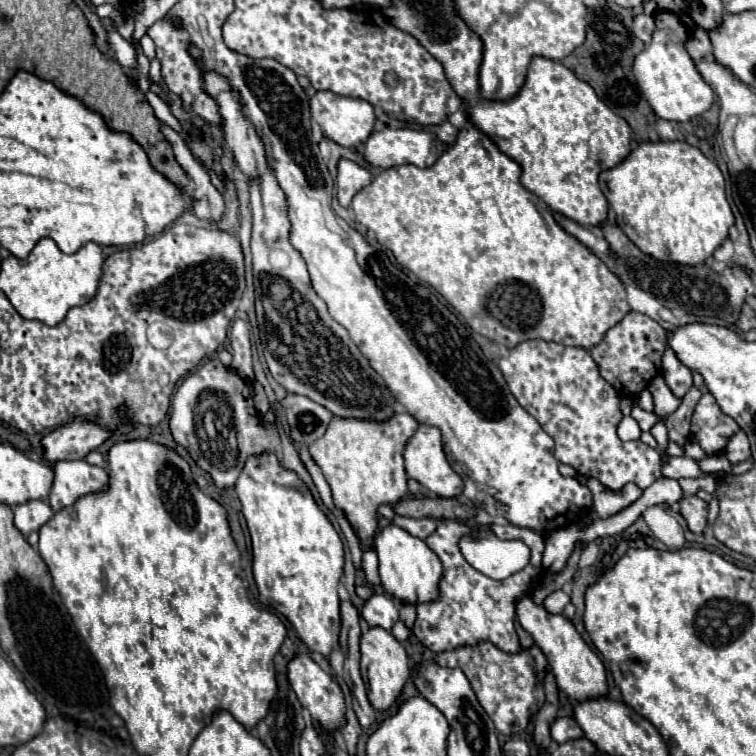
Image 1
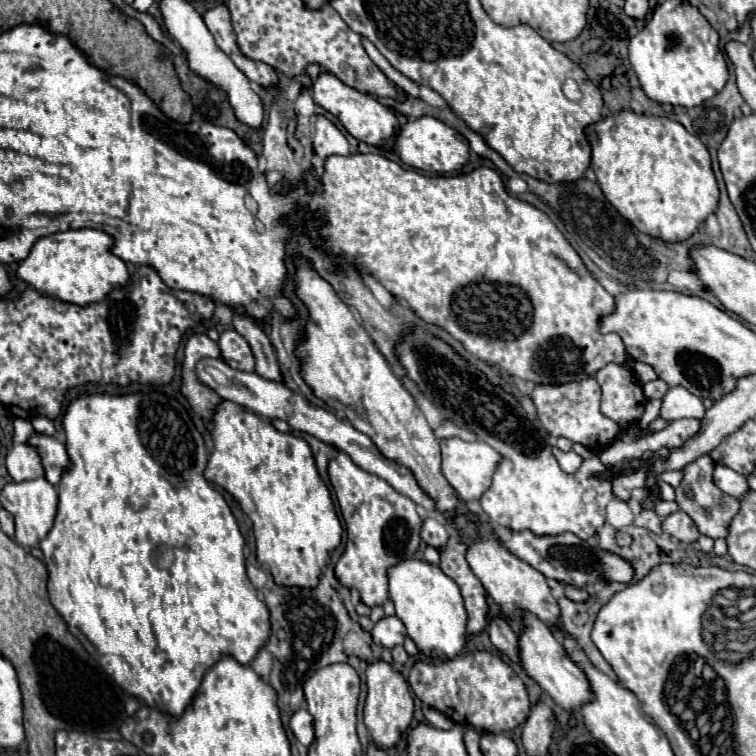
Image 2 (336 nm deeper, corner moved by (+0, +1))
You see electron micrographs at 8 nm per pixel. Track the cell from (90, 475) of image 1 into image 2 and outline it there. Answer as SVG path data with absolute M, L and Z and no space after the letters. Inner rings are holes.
M35 432L29 438L29 444L33 444L33 448L37 448L43 468L45 468L45 478L51 484L57 484L61 474L65 472L65 468L69 468L69 456L65 452L65 444L55 438L55 436L45 436Z

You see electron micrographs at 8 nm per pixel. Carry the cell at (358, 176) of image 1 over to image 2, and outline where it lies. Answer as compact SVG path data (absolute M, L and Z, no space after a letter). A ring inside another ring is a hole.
M325 116L315 118L315 136L313 136L313 148L315 152L325 160L329 154L351 154L349 142L343 136L343 132Z

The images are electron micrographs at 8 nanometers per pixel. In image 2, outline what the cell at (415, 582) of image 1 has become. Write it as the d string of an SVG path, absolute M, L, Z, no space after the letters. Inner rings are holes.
M415 558L399 562L389 570L389 596L395 604L397 618L405 624L407 636L417 644L421 654L455 660L467 646L467 610L459 586L439 566Z

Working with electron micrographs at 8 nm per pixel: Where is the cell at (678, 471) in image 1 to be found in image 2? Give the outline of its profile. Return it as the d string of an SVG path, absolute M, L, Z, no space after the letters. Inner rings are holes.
M717 466L715 468L715 484L729 496L733 498L741 498L745 496L745 492L749 492L749 484L747 484L747 478L739 472L733 472L731 468L725 468L725 466Z

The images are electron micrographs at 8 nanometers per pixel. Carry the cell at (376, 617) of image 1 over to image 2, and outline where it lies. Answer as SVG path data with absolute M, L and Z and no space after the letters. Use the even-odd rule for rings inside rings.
M385 616L383 620L379 620L375 624L371 636L373 636L373 642L377 646L383 646L383 648L391 650L397 644L403 644L403 640L407 638L407 632L405 632L403 622L397 616Z

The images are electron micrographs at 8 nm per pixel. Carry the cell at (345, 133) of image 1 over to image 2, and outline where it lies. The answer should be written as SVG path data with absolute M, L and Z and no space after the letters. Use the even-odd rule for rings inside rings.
M321 72L319 78L313 82L313 98L315 102L325 108L327 112L331 112L333 116L337 116L341 120L341 124L345 126L345 130L355 136L361 142L373 144L373 146L385 146L391 138L391 142L395 140L395 132L397 132L397 116L383 106L381 102L377 102L373 96L357 92L355 88L349 88L347 84L343 84L341 80L337 80L337 76L333 76L331 72Z

